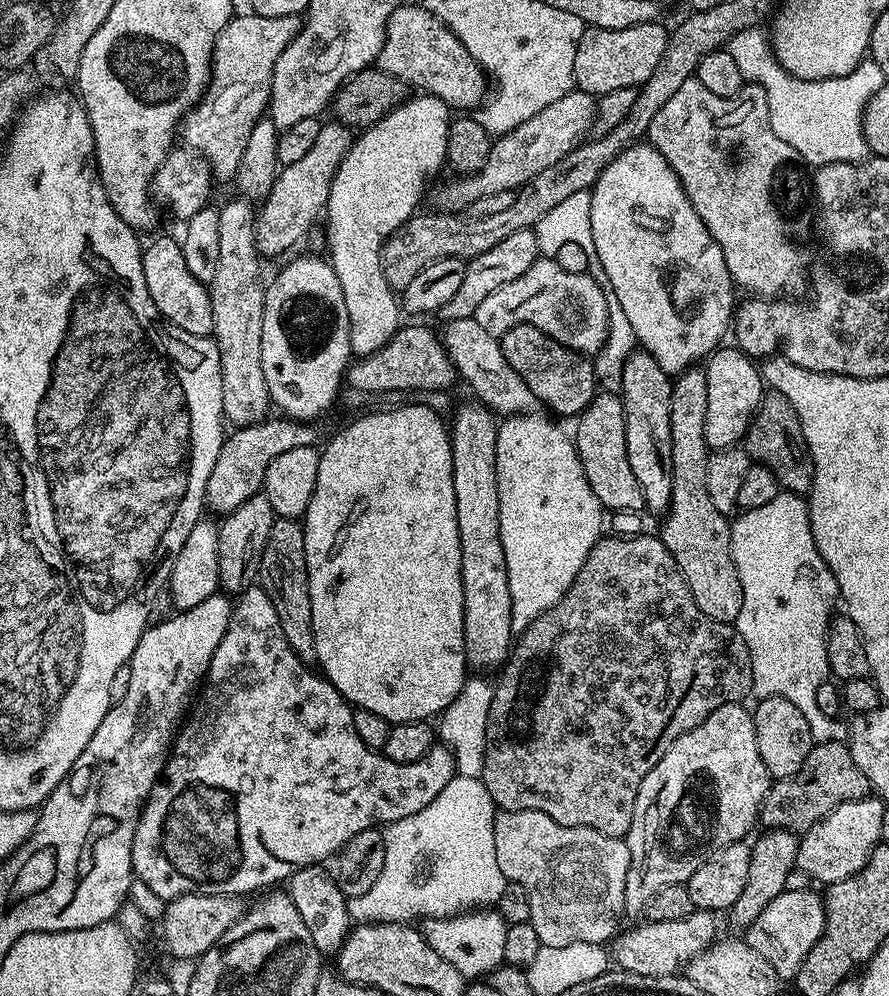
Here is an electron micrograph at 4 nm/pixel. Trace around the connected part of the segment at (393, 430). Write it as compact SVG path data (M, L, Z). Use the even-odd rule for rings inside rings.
M427 403L404 404L401 408L388 408L385 412L368 412L365 416L357 418L353 424L348 424L325 448L320 452L318 462L318 482L314 486L314 494L310 498L310 506L305 510L302 517L304 525L304 537L306 538L306 570L308 571L308 585L310 586L310 606L314 614L314 646L316 647L316 664L325 680L328 680L339 690L344 699L349 704L362 710L371 710L374 714L386 718L391 724L401 724L402 722L414 722L415 720L428 720L439 717L450 702L464 685L466 673L464 668L469 667L468 655L466 654L466 638L464 637L464 591L462 590L462 546L460 545L460 535L458 534L458 514L454 506L454 478L452 477L452 441L450 439L450 428L440 417L441 413Z

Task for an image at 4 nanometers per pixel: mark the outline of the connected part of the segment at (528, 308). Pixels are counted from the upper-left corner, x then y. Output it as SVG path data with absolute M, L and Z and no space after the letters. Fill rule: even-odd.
M537 258L524 274L507 282L506 286L498 286L494 294L488 295L478 306L474 319L478 326L486 329L486 334L497 338L519 324L533 324L564 348L573 348L581 354L595 354L607 341L609 297L603 291L605 289L588 272L570 274L570 270L562 270L562 266L558 266L554 258Z

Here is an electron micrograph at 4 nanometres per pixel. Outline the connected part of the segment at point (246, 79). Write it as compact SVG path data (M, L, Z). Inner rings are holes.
M255 14L233 15L220 31L212 51L212 74L208 87L182 121L183 143L199 152L212 168L217 181L231 181L242 162L246 138L259 120L265 119L272 89L274 62L282 58L282 50L294 42L300 32L300 16L266 18Z

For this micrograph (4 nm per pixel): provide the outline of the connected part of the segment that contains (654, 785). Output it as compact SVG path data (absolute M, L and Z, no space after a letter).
M743 703L718 706L718 710L714 710L714 714L710 714L698 726L694 726L694 730L682 734L682 738L675 740L670 746L670 750L666 750L666 754L662 754L662 758L656 763L654 770L650 770L650 774L646 774L646 778L642 778L638 798L634 802L634 822L630 826L626 837L626 843L630 850L630 870L626 874L624 910L629 917L636 915L639 917L645 906L650 902L652 895L658 890L662 890L662 886L687 884L688 879L694 874L694 870L698 870L698 866L702 866L702 862L706 862L706 858L718 854L718 850L722 850L722 846L730 846L743 841L745 839L744 835L752 827L757 827L760 808L764 805L764 799L774 783L774 778L766 770L766 762L762 762L762 754L758 754L758 738L754 734L752 714L747 707L745 709L744 707Z

